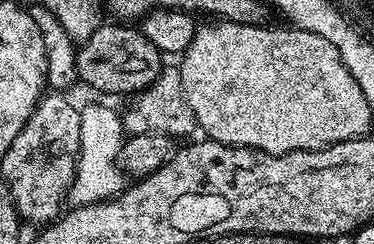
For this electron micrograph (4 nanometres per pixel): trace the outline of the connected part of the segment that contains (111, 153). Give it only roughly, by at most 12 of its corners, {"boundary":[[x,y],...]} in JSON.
{"boundary":[[82,106],[81,154],[67,196],[100,203],[127,186],[121,115]]}

